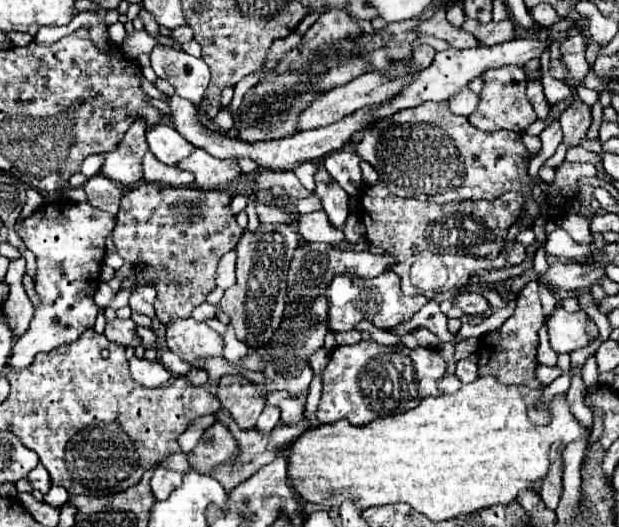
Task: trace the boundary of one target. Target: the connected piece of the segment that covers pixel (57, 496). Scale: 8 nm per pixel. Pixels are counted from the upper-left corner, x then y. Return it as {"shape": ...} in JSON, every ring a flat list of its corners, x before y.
{"shape":[[52,486,50,492,44,496,44,502,48,502,50,506,62,506,68,500,68,492,60,486]]}

